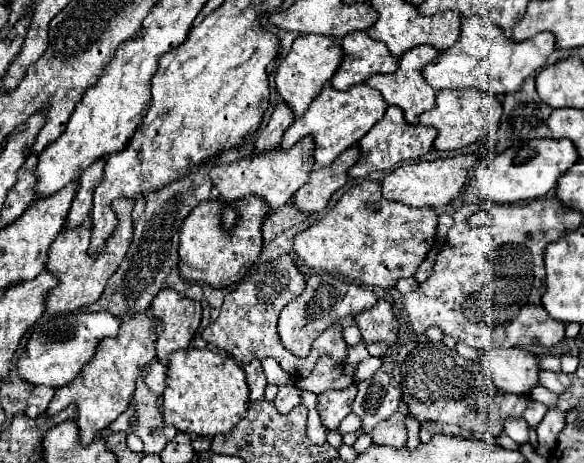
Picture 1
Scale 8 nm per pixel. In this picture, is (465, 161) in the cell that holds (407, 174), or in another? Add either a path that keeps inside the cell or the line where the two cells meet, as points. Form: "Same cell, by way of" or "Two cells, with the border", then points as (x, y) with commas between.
Same cell, by way of (427, 186)

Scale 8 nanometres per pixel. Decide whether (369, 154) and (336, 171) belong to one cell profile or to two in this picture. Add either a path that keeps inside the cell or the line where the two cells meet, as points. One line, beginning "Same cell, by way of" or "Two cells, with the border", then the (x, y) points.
Two cells, with the border (349, 179), (348, 169), (350, 169), (350, 167), (353, 167), (354, 163), (357, 163), (360, 158), (359, 144)

